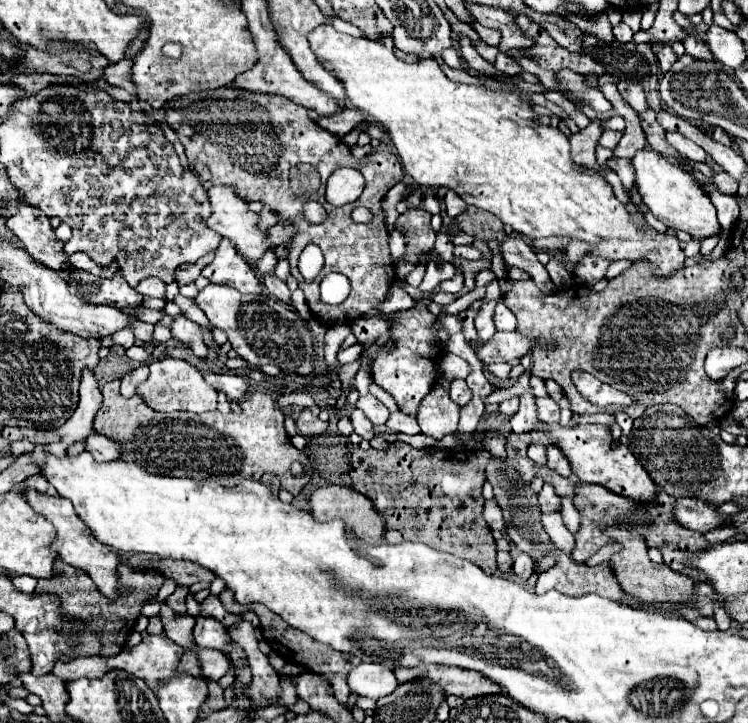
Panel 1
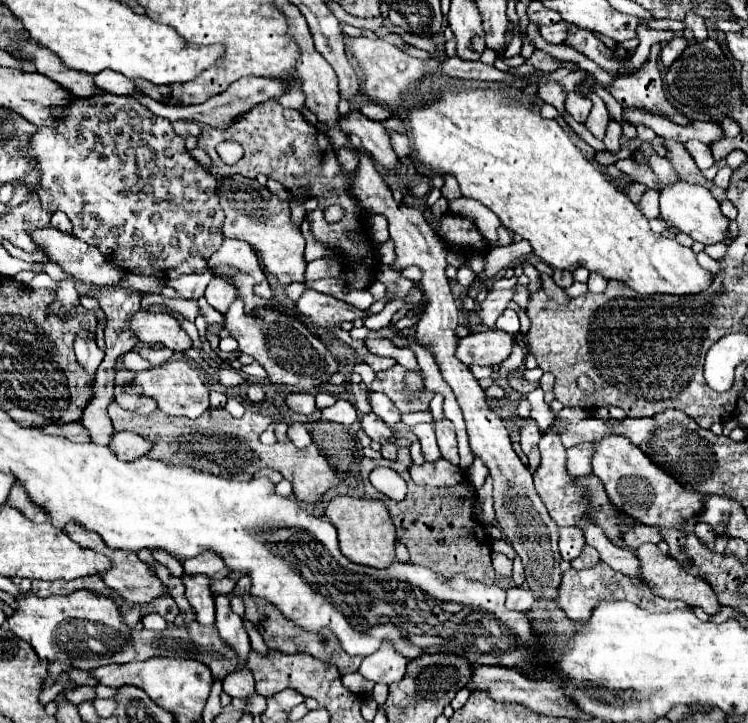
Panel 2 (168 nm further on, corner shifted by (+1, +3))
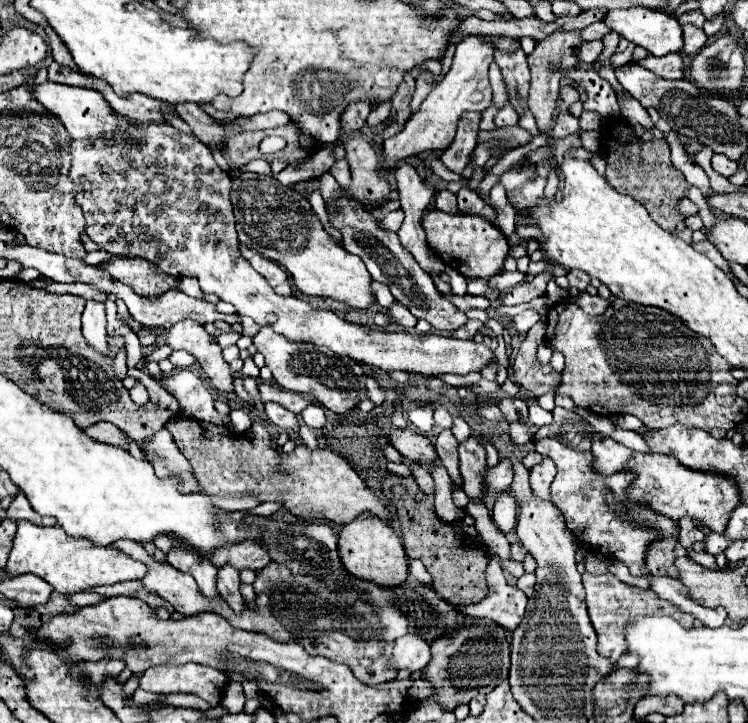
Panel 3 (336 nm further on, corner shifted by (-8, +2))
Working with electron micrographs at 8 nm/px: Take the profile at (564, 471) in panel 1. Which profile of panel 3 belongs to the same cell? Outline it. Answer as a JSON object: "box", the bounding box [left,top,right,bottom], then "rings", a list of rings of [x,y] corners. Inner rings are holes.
{"box":[593,432,633,474],"rings":[[[593,432],[593,456],[595,456],[595,470],[605,472],[605,474],[615,474],[621,472],[625,466],[625,460],[633,456],[633,450],[615,442],[613,438],[607,438],[599,432]]]}

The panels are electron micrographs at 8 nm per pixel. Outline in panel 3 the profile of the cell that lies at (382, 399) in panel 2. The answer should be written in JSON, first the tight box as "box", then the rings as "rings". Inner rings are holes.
{"box":[407,402,435,434],"rings":[[[429,402],[429,404],[423,404],[423,406],[411,408],[407,412],[407,416],[409,416],[409,422],[415,428],[419,428],[421,434],[429,434],[433,430],[433,412],[435,412],[435,402]]]}

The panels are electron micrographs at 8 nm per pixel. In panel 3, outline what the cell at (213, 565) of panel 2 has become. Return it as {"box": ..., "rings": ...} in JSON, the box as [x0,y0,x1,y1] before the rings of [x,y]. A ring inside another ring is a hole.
{"box":[211,542,271,570],"rings":[[[239,542],[235,546],[229,546],[229,548],[219,548],[211,554],[211,562],[219,568],[223,564],[233,564],[237,570],[245,570],[245,568],[251,568],[251,570],[261,570],[265,568],[267,564],[271,564],[271,556],[269,556],[269,550],[263,546],[263,544],[257,544],[257,542]]]}

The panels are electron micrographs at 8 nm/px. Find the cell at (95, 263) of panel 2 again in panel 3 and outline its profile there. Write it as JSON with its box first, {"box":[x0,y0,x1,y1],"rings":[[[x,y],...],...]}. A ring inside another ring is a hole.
{"box":[99,258,179,298],"rings":[[[115,258],[99,268],[109,272],[115,280],[131,286],[139,296],[145,298],[157,298],[169,290],[175,290],[179,280],[165,272],[157,272],[157,268],[143,258]]]}

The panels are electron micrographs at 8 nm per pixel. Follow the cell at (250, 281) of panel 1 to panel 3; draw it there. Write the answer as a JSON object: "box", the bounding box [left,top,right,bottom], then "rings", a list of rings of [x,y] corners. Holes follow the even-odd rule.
{"box":[241,246,293,296],"rings":[[[241,246],[241,256],[251,262],[251,266],[271,284],[271,288],[277,294],[281,294],[281,296],[291,296],[293,294],[291,284],[289,284],[289,276],[281,266],[277,266],[275,262],[259,256],[257,252],[253,252],[251,248],[245,248],[245,246]]]}

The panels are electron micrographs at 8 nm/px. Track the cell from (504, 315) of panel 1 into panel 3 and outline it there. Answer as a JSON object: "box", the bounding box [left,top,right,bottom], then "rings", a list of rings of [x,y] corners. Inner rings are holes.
{"box":[513,310,541,334],"rings":[[[525,310],[525,312],[521,312],[519,316],[513,318],[513,326],[515,326],[521,334],[527,334],[529,328],[531,328],[535,322],[539,322],[539,320],[541,320],[541,314],[539,314],[539,312],[535,312],[535,310]]]}

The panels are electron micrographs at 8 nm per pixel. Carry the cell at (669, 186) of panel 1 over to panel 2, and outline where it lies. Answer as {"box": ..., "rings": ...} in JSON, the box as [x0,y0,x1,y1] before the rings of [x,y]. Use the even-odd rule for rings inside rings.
{"box":[658,177,730,245],"rings":[[[676,177],[676,181],[662,185],[662,189],[658,191],[660,191],[660,217],[668,221],[672,227],[676,227],[682,233],[688,233],[694,241],[700,241],[704,245],[722,243],[726,239],[730,221],[720,213],[720,203],[712,197],[712,193],[704,185],[692,185]]]}

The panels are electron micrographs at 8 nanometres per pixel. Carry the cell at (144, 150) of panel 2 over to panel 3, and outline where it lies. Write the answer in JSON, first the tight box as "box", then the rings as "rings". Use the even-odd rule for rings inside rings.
{"box":[71,124,493,376],"rings":[[[131,124],[127,134],[131,138],[149,138],[149,146],[139,148],[135,142],[107,146],[103,140],[75,140],[71,144],[71,180],[83,188],[83,192],[77,194],[77,204],[85,212],[89,238],[97,242],[103,250],[125,258],[145,258],[153,262],[159,270],[173,276],[195,276],[203,292],[217,294],[223,302],[233,304],[237,314],[249,316],[261,326],[271,326],[289,342],[327,346],[339,356],[349,356],[383,372],[401,370],[423,376],[439,376],[449,372],[479,372],[483,366],[487,366],[487,360],[493,356],[493,350],[489,350],[483,342],[477,344],[473,340],[455,340],[439,334],[411,334],[407,330],[385,332],[339,318],[331,310],[313,308],[297,296],[285,298],[275,294],[269,282],[261,274],[257,274],[239,252],[233,206],[229,198],[231,178],[215,164],[209,148],[205,148],[205,144],[201,144],[195,136],[187,136],[171,124]]]}

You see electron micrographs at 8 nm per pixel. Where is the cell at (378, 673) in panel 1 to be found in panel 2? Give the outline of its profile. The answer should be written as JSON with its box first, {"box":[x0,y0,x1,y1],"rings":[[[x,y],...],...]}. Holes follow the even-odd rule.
{"box":[358,641,408,685],"rings":[[[384,641],[376,653],[364,657],[358,673],[368,681],[392,685],[404,677],[406,665],[408,665],[408,659],[396,653],[390,641]]]}

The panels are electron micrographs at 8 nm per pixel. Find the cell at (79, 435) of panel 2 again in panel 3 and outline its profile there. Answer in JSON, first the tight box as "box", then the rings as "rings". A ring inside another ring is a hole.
{"box":[85,422,127,448],"rings":[[[97,422],[95,426],[85,428],[85,434],[93,436],[93,438],[95,438],[95,440],[99,440],[99,442],[111,444],[111,446],[127,448],[127,436],[125,436],[117,426],[109,424],[109,422]]]}

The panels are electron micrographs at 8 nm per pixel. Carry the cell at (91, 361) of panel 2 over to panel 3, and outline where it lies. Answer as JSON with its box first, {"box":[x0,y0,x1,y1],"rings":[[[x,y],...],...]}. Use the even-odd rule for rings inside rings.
{"box":[83,300,107,352],"rings":[[[87,300],[83,312],[83,336],[97,352],[107,352],[107,320],[103,302]]]}

